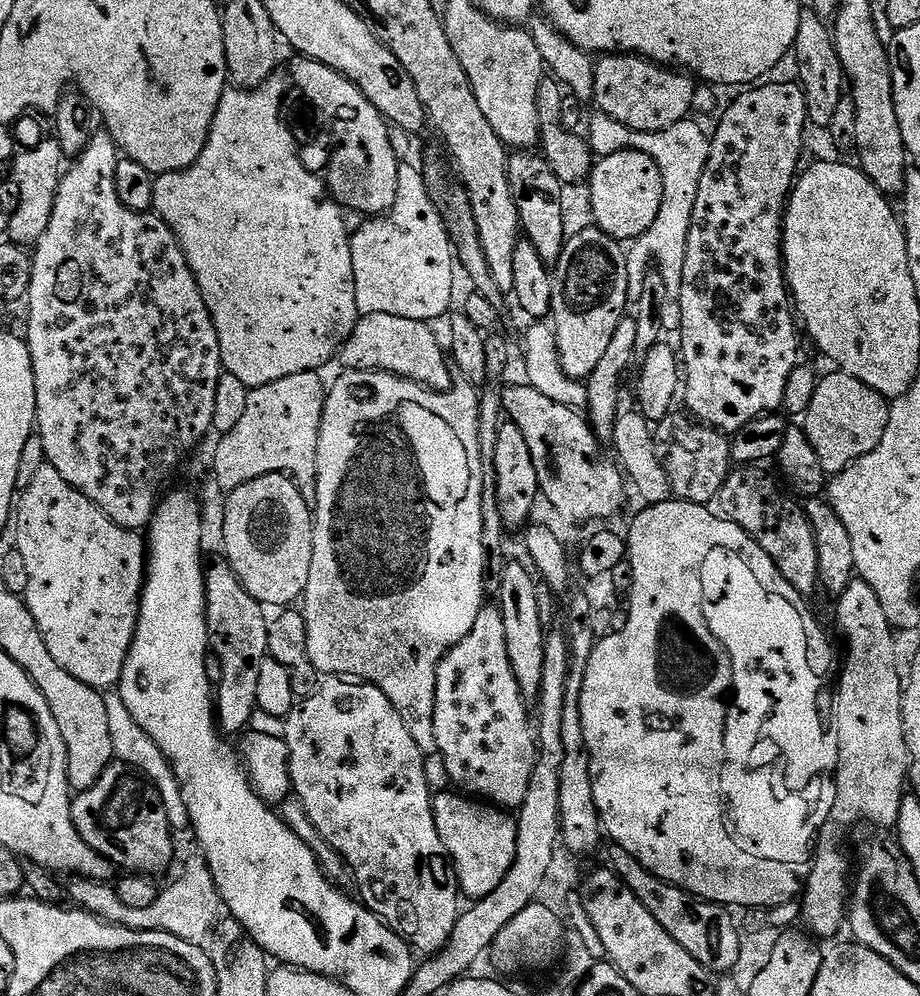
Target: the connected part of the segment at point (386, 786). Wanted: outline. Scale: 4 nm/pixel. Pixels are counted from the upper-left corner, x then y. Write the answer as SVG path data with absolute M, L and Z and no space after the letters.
M328 678L325 680L328 681L313 696L306 697L304 701L301 699L295 705L282 724L284 726L282 735L288 744L288 769L292 775L292 792L301 800L301 804L305 808L310 822L317 828L318 834L347 864L351 879L354 882L356 879L356 884L360 887L358 896L364 907L369 908L389 928L393 928L399 936L404 937L417 953L424 952L425 957L434 956L444 949L456 925L458 887L452 860L448 856L446 846L442 844L442 840L438 836L438 829L435 826L435 814L432 813L434 792L428 789L428 772L424 769L426 753L420 749L418 742L414 742L414 738L410 738L410 730L406 730L406 722L402 722L398 710L392 705L390 698L386 698L386 694L382 694L382 690L378 690L378 686L353 682L348 678Z

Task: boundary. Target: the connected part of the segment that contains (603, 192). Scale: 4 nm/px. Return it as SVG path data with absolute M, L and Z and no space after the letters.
M625 150L623 152L609 151L607 156L601 156L595 161L588 192L592 195L592 216L595 227L602 229L607 236L612 236L621 242L632 242L650 230L654 218L658 218L658 210L662 206L662 174L658 165L649 156L641 152Z

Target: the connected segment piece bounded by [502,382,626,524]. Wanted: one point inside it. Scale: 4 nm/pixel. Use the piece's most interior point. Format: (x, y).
(580, 485)

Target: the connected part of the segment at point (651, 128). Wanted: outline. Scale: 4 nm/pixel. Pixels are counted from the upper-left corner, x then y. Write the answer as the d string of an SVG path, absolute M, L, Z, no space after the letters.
M604 54L595 61L594 94L592 100L605 116L614 118L622 126L635 132L665 132L670 126L689 119L692 106L697 103L695 90L697 85L691 75L680 70L673 70L663 64L653 64L643 56L631 54Z

